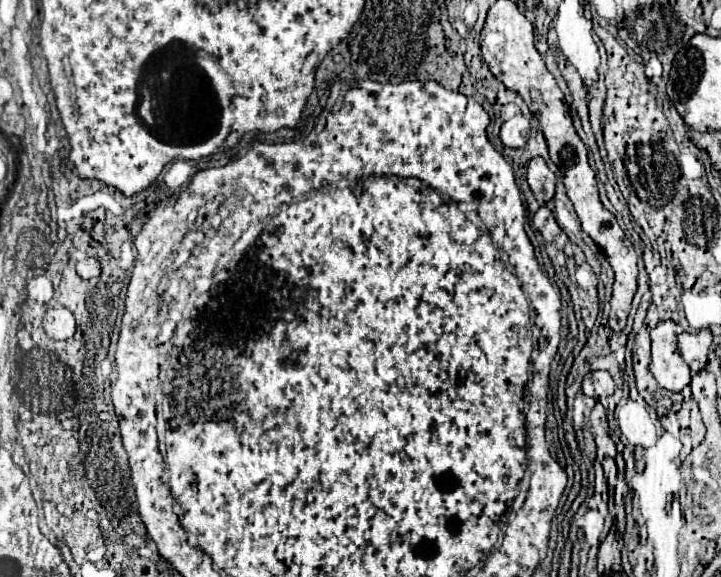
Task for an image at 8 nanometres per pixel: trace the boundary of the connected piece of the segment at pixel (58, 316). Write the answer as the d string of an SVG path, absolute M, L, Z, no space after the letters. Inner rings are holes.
M49 309L43 317L43 327L55 339L69 339L75 333L75 317L69 309Z

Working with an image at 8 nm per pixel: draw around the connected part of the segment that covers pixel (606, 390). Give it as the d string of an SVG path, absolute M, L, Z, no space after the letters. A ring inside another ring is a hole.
M593 371L583 379L583 393L593 399L605 399L615 393L617 385L607 371Z

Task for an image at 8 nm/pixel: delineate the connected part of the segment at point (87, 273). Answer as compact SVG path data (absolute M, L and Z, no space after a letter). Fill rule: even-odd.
M85 257L83 261L77 263L77 273L83 277L83 279L93 279L101 273L101 265L95 257Z

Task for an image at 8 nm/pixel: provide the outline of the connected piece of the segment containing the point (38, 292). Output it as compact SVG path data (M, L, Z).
M33 277L27 281L27 297L31 301L47 303L53 297L53 285L47 277Z

